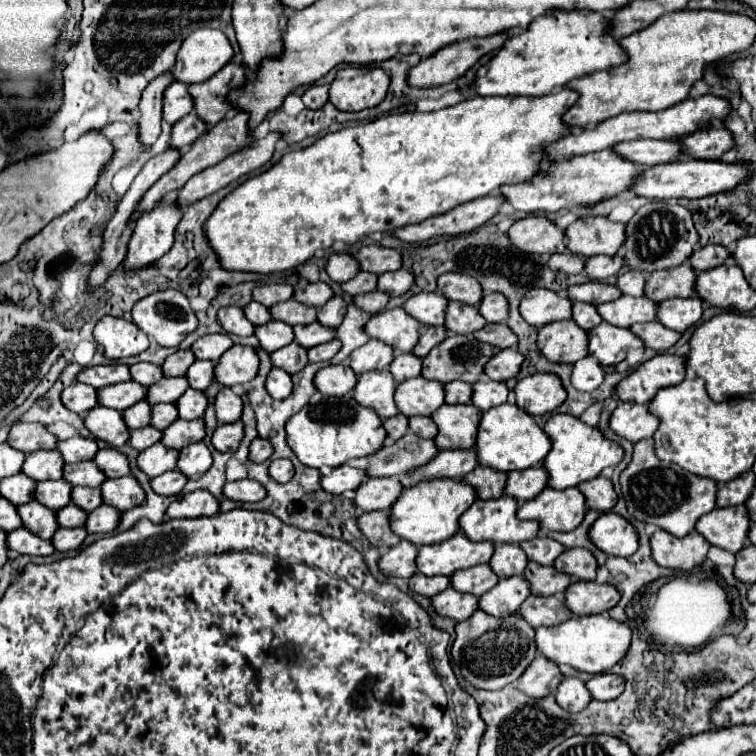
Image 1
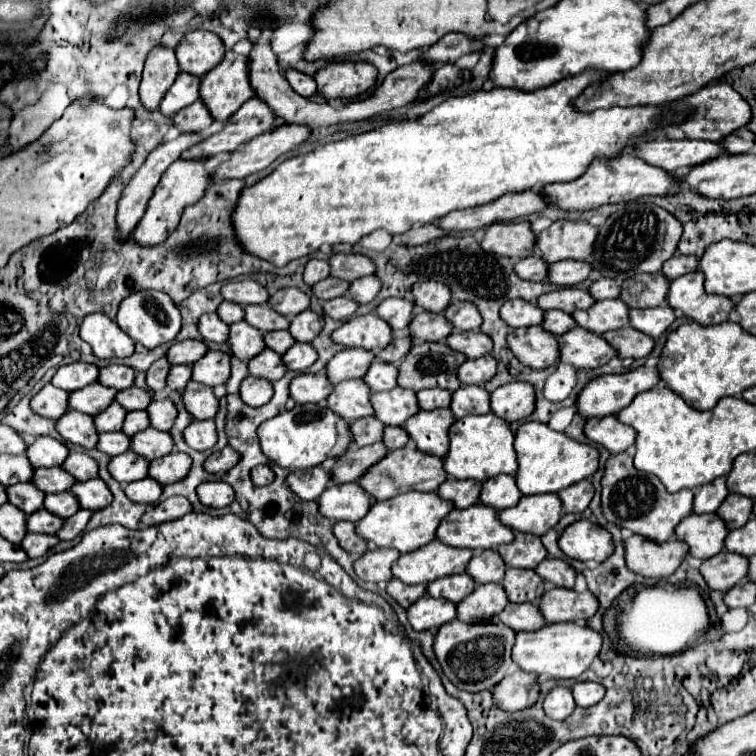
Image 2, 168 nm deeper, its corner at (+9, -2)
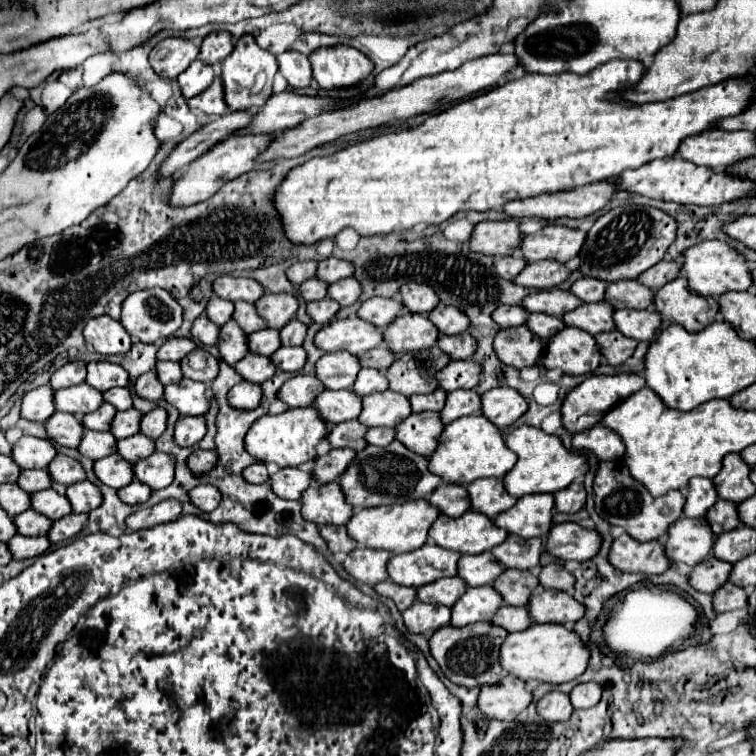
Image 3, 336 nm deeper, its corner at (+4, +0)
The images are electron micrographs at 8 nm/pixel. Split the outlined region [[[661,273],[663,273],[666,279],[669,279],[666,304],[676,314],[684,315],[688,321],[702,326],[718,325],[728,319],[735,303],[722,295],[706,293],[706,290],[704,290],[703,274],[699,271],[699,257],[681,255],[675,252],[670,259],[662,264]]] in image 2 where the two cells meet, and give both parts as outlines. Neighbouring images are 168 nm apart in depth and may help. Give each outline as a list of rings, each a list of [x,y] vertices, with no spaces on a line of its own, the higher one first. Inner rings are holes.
[[[675,252],[670,259],[662,264],[661,273],[663,273],[664,277],[669,279],[669,281],[674,281],[674,279],[696,270],[699,270],[699,257],[681,255]]]
[[[699,270],[669,281],[666,299],[666,304],[676,314],[684,315],[688,321],[702,326],[726,321],[735,306],[727,297],[706,293],[703,274]]]

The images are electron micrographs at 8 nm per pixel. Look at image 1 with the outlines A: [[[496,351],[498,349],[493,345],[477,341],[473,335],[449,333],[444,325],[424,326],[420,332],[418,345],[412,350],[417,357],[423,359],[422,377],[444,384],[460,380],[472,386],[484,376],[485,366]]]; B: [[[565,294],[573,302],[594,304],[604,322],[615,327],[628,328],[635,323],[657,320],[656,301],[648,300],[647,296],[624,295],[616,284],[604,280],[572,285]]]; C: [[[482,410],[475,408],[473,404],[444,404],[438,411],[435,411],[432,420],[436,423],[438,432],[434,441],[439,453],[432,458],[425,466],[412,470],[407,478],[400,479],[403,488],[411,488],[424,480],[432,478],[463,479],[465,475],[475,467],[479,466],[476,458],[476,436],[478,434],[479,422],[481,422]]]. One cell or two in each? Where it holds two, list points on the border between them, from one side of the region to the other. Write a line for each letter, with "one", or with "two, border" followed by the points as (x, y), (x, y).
A: two, border (449, 333), (436, 345), (422, 358)
B: two, border (623, 294), (613, 300), (595, 305)
C: two, border (473, 448), (456, 448), (439, 450)

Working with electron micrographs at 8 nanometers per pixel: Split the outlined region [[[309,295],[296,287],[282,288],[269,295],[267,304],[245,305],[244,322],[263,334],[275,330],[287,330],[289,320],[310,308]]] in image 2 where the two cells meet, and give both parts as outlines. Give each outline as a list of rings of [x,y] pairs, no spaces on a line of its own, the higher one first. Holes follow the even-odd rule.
[[[296,287],[282,288],[274,295],[269,295],[267,305],[279,315],[292,320],[296,315],[310,308],[310,298],[309,295]]]
[[[245,305],[244,322],[251,327],[260,330],[263,334],[275,330],[287,330],[290,322],[287,317],[283,317],[270,308],[269,305]]]

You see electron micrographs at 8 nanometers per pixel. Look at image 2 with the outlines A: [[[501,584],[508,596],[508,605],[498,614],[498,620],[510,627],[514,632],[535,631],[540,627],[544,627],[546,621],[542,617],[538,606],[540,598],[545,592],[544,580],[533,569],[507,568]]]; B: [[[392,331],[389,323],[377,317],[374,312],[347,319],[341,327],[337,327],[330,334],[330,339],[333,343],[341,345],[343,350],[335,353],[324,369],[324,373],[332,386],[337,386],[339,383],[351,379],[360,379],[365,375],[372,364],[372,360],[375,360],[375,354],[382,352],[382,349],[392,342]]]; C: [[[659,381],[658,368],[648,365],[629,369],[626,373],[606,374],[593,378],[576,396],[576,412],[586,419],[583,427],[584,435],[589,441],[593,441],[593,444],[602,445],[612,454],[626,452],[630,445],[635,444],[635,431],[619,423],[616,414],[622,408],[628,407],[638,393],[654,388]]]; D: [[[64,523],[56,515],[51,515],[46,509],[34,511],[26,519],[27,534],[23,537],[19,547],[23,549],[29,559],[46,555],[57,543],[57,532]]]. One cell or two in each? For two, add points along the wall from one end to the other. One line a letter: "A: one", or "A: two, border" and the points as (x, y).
A: two, border (508, 602), (530, 602), (537, 605)
B: two, border (343, 348), (361, 347), (375, 353)
C: two, border (615, 416), (612, 414), (591, 417), (586, 420)
D: two, border (27, 533), (42, 533), (56, 534)

